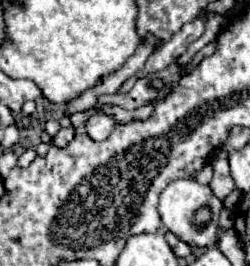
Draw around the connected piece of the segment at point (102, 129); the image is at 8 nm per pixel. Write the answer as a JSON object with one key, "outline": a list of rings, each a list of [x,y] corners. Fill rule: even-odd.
{"outline":[[[97,113],[97,115],[87,119],[87,135],[93,141],[103,141],[103,139],[107,139],[111,135],[115,125],[117,125],[117,119],[113,115]]]}

